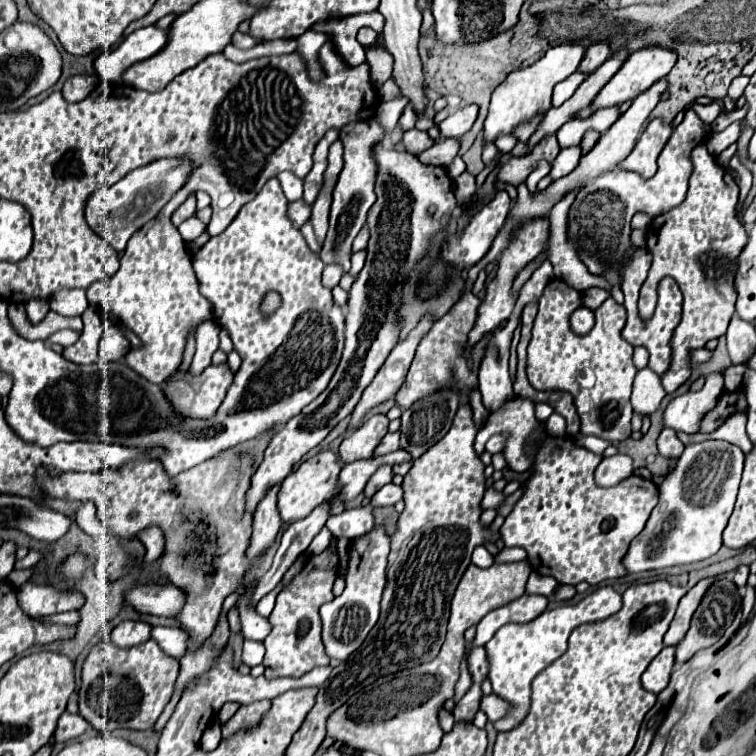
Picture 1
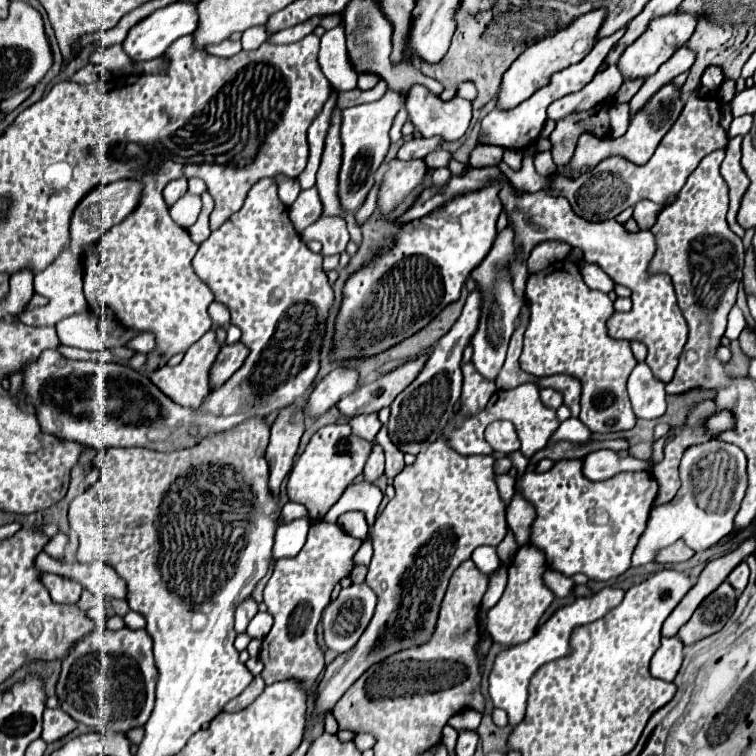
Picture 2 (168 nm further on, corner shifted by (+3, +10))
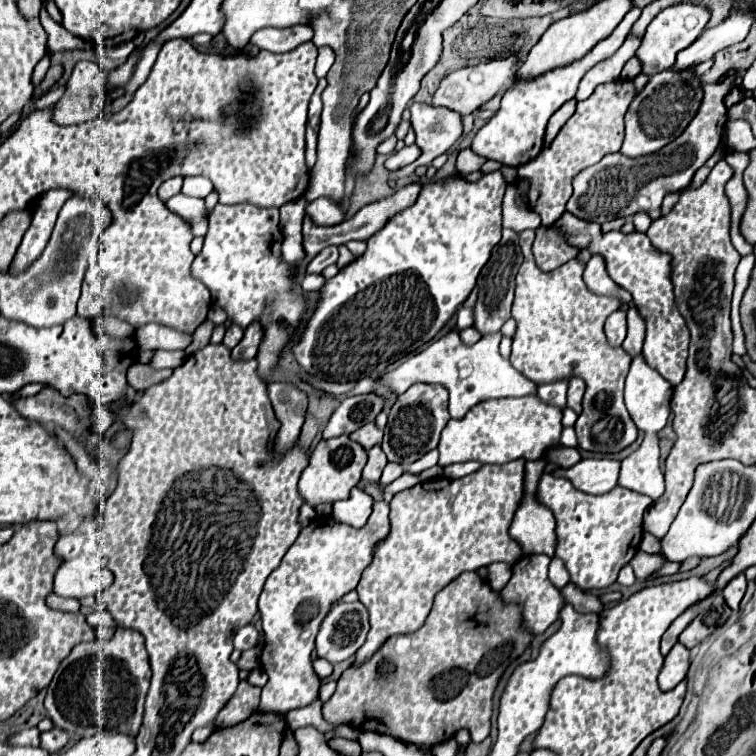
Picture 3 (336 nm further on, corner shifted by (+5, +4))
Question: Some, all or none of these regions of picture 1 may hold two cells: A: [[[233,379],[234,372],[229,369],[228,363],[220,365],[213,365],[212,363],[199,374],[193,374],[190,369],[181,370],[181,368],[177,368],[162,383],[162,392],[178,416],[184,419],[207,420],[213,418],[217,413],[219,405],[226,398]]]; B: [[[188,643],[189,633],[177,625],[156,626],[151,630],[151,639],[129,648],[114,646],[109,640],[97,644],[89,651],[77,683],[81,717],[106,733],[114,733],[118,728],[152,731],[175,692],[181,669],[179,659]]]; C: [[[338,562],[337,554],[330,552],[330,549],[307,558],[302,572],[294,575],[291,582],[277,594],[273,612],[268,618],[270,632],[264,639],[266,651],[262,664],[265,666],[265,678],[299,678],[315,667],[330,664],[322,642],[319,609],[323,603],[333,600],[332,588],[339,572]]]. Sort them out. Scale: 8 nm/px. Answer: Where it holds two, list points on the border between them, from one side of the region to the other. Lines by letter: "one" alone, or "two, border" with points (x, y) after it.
A: one
B: two, border (151, 639), (167, 654), (178, 659)
C: one

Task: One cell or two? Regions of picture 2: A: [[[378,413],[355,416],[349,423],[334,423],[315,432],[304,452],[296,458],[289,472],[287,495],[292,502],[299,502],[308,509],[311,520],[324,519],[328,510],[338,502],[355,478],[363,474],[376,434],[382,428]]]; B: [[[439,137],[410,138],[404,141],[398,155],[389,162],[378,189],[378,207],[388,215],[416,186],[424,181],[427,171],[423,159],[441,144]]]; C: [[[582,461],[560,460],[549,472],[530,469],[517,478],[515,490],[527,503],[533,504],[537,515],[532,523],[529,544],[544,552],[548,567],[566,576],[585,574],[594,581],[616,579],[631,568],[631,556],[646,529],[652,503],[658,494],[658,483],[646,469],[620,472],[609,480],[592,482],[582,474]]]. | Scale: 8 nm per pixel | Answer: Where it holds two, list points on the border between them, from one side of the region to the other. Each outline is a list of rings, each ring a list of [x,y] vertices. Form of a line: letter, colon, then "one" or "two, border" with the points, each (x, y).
A: two, border (349, 423), (348, 426), (352, 433), (374, 443)
B: two, border (395, 159), (409, 159), (422, 159)
C: one

